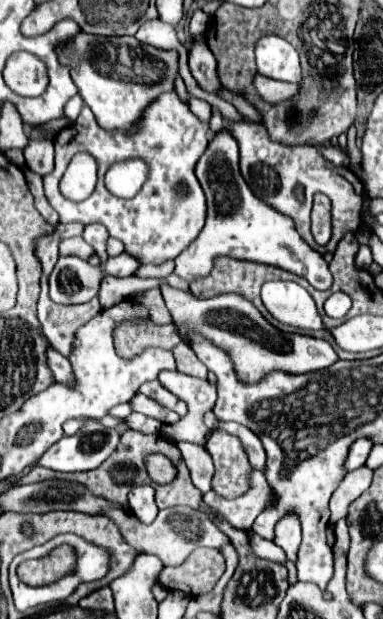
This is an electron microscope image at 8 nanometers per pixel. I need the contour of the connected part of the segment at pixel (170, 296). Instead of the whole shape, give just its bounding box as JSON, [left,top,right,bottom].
[159,284,339,382]

